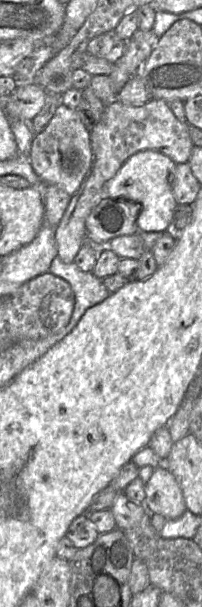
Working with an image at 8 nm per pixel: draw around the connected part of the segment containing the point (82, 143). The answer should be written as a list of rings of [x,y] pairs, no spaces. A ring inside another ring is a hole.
[[[60,104],[47,126],[35,134],[29,161],[39,178],[74,195],[93,168],[90,131],[79,118],[76,109]]]

